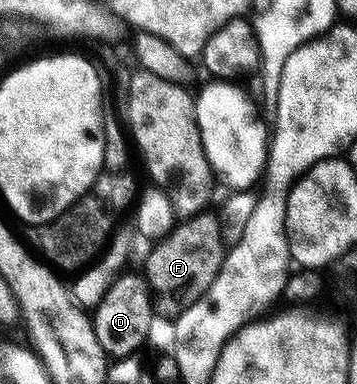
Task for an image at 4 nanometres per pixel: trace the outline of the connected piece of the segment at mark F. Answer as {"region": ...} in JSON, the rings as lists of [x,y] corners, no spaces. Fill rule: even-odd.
{"region":[[[204,212],[182,219],[174,230],[150,249],[147,263],[141,270],[147,285],[151,287],[154,313],[164,314],[168,320],[174,320],[181,312],[185,312],[185,308],[189,308],[189,304],[201,300],[209,284],[213,284],[223,263],[225,243],[218,217],[214,213]]]}

